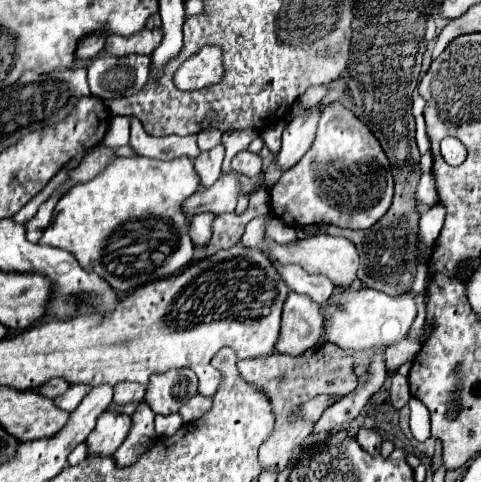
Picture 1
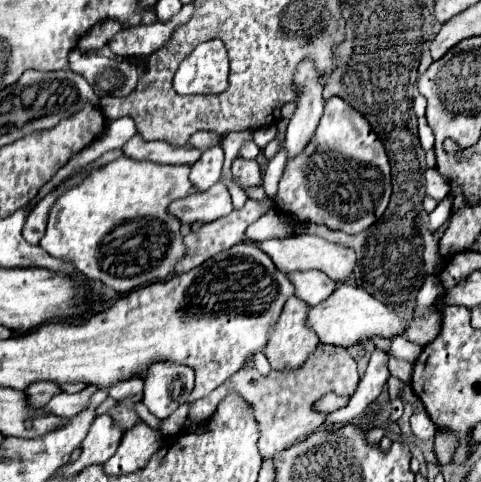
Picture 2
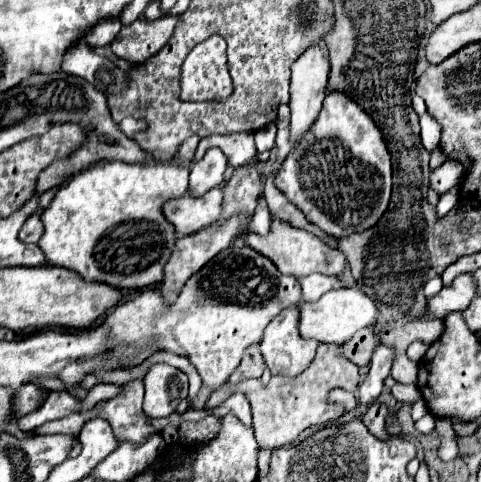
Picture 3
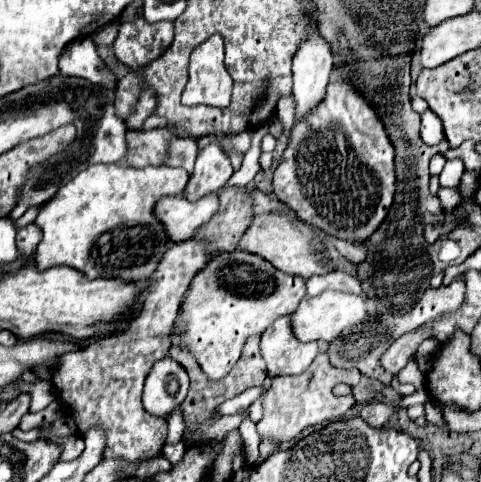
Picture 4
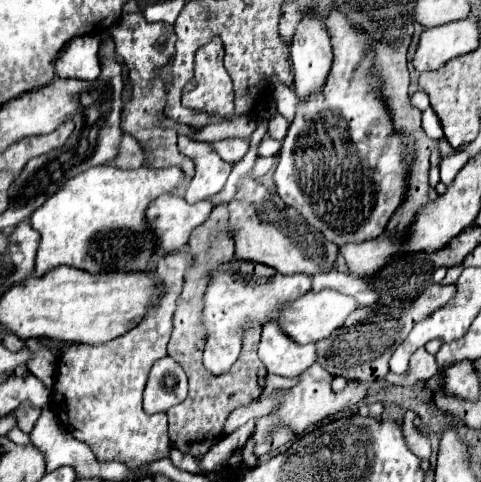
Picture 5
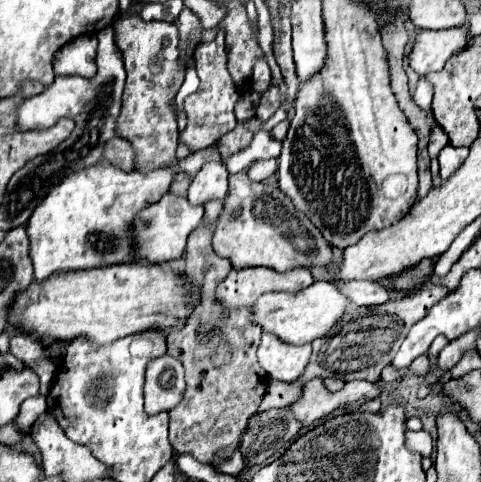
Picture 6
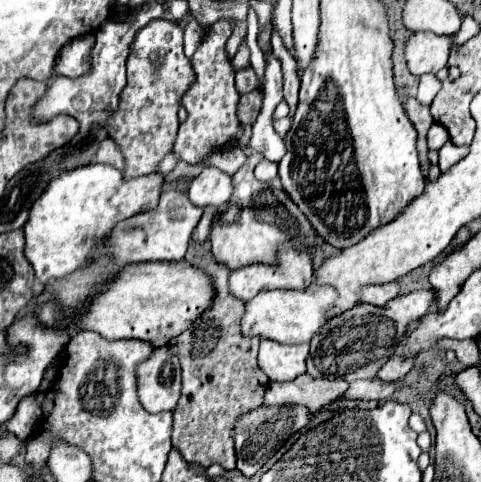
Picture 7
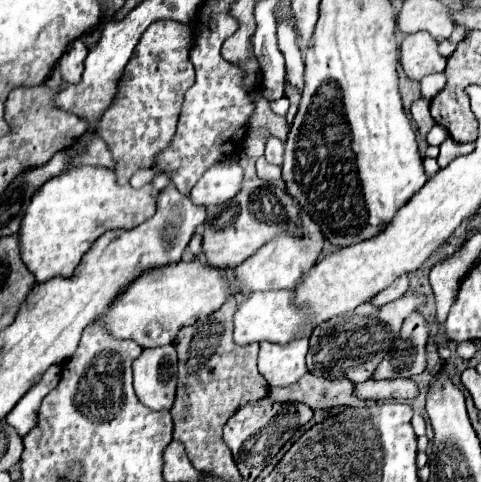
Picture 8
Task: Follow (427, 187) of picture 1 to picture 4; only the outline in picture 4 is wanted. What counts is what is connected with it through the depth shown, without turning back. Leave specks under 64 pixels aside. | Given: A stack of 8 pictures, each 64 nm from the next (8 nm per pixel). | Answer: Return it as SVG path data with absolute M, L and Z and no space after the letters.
M460 158L456 160L446 160L444 164L444 170L440 174L440 186L446 186L446 188L456 188L460 178L464 174L464 164Z

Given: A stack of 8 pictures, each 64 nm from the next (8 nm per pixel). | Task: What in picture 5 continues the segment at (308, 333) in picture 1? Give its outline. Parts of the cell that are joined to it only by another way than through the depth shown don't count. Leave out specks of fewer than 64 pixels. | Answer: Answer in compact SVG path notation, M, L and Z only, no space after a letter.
M266 324L258 346L258 356L270 374L296 378L310 368L316 358L316 346L292 342L276 324Z

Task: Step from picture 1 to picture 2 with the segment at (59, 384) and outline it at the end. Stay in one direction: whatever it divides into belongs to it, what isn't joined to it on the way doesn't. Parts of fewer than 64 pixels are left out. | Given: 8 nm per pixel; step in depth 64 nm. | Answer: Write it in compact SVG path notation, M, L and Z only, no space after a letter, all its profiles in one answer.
M36 382L36 384L30 384L24 392L28 392L28 398L32 400L32 404L36 404L36 408L40 408L52 396L56 396L60 392L60 388L58 388L58 384L52 384L52 382Z

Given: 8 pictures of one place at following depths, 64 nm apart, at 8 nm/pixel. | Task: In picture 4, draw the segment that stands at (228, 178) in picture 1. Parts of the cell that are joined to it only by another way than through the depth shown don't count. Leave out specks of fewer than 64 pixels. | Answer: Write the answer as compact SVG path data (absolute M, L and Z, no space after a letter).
M208 194L200 198L198 202L188 202L184 196L164 198L156 202L156 218L164 224L164 230L168 232L168 238L172 242L188 240L194 236L194 232L208 222L218 210L218 196Z

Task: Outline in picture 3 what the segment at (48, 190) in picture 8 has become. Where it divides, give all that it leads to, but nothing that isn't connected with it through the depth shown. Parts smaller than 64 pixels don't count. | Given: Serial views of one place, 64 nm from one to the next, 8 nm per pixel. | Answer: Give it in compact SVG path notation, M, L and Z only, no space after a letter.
M104 162L90 166L56 192L56 198L42 210L44 236L38 246L48 266L64 266L78 272L84 280L106 282L124 292L142 290L162 280L164 264L176 248L174 226L164 218L162 204L188 192L188 168L176 164L126 164Z

